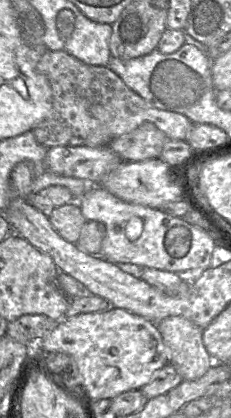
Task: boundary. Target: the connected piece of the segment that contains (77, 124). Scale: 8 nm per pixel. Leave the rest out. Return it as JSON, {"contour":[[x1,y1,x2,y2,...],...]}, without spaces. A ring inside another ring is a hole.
{"contour":[[45,50,38,60,37,70,47,78,51,87,52,110,46,119,32,129,32,133,37,142,47,149,57,146,106,146,113,138,129,133,145,122,153,123,168,139,186,140,193,125,182,114,159,110,149,105,109,67,86,64,65,51]]}

